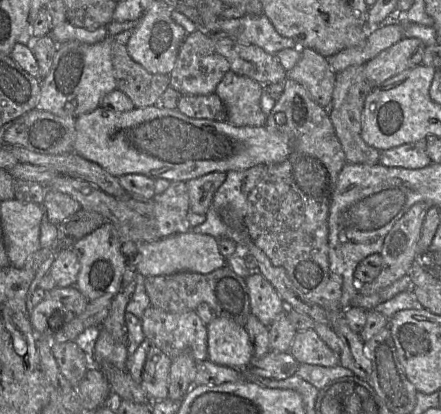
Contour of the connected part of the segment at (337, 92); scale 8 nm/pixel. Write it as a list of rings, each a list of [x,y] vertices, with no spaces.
[[[364,65],[350,66],[336,74],[332,102],[326,110],[349,163],[367,165],[380,163],[381,151],[369,146],[361,136],[364,104],[372,89],[373,86],[365,76]]]

